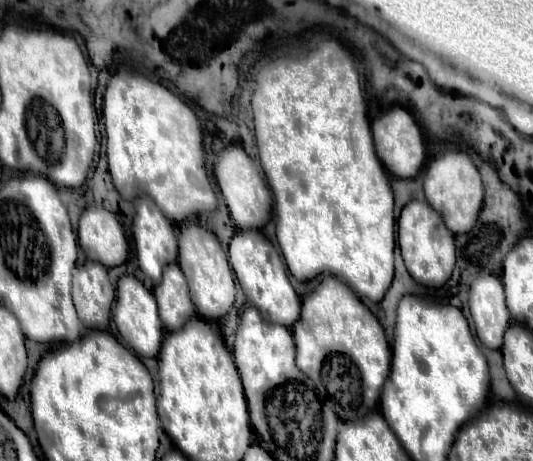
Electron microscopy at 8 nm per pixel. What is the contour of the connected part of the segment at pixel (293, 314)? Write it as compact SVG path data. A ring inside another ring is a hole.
M257 228L237 230L229 244L229 258L231 258L231 266L237 274L237 280L247 296L247 302L253 302L251 306L255 306L267 322L283 324L289 328L299 320L301 300L289 282L287 268L283 264L281 254L265 238L265 234L261 230L257 230Z

